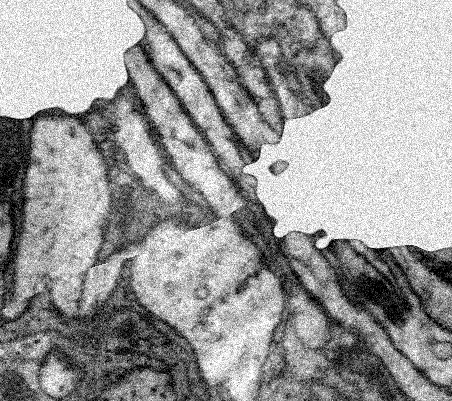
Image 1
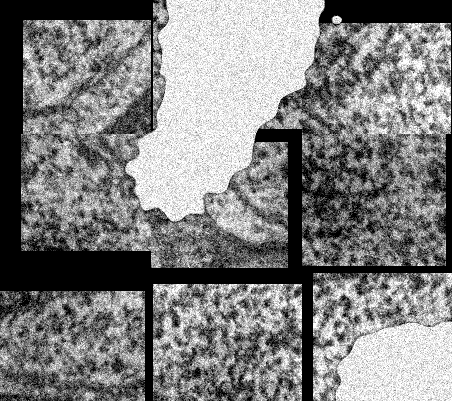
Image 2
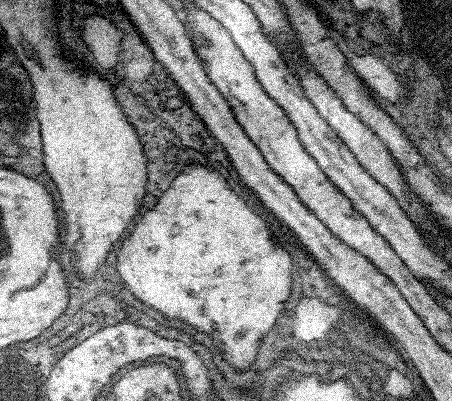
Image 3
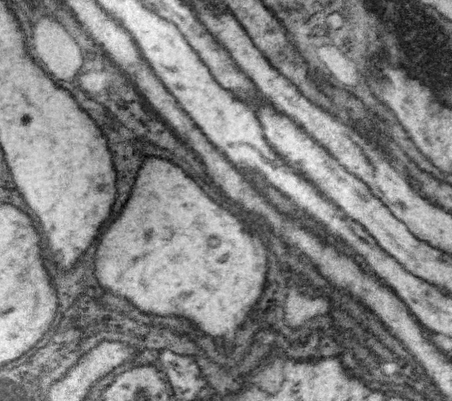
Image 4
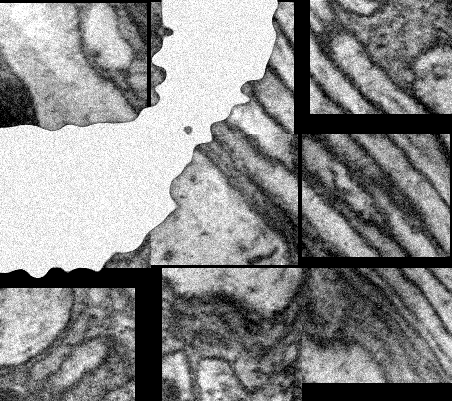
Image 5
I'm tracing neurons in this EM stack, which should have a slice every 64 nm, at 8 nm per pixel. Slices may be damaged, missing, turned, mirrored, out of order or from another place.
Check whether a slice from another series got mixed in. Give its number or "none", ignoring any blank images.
2

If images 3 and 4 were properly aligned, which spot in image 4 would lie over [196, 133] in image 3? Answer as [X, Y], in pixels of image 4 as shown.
[159, 139]

